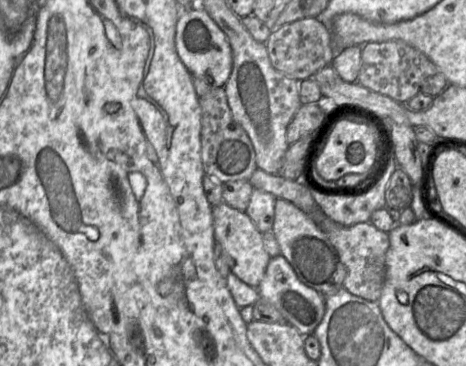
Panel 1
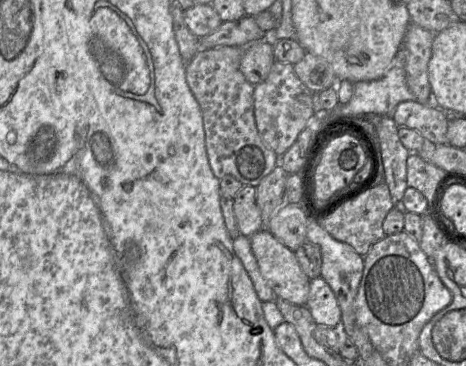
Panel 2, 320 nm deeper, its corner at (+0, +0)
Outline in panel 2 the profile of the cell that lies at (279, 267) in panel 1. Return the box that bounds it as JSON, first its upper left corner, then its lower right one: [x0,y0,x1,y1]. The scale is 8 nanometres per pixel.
[306,278,341,327]

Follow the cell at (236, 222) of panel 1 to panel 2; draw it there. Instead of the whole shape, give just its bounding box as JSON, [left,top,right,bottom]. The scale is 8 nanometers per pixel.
[250,227,311,306]

